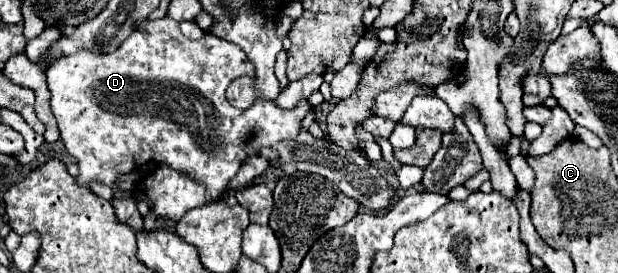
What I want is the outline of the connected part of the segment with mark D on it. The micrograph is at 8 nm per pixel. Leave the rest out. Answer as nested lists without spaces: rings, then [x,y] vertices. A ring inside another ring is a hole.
[[[167,16],[139,24],[115,52],[77,50],[71,56],[55,58],[45,74],[51,92],[51,110],[57,118],[61,138],[79,164],[75,182],[87,188],[91,182],[115,188],[121,176],[155,162],[191,176],[205,186],[209,202],[217,202],[247,158],[255,156],[259,148],[271,148],[277,142],[297,138],[301,120],[313,108],[307,100],[301,100],[293,110],[281,110],[275,100],[257,96],[253,106],[237,110],[227,102],[225,88],[237,76],[253,76],[253,62],[249,62],[237,44],[215,34],[201,40],[187,40],[179,30],[179,22]]]

